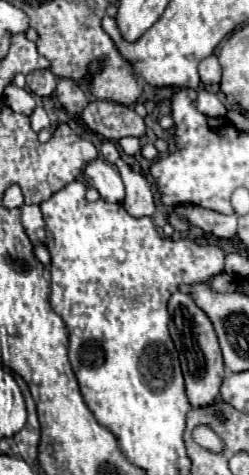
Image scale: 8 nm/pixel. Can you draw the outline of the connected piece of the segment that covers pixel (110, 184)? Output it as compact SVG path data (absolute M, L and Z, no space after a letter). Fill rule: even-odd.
M95 159L85 167L85 181L95 187L103 201L109 203L123 203L125 187L123 181L113 165L103 159Z

